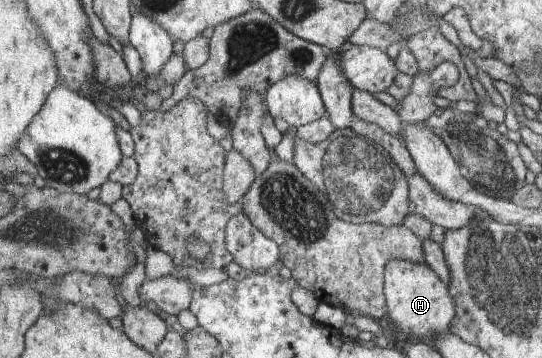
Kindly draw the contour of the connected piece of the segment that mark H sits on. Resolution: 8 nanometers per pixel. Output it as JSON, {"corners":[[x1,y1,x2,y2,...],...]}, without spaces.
{"corners":[[394,258,389,261,383,276,383,300,387,304,387,317,390,320,387,325,393,327,405,340,417,341,430,340,439,333,449,331,457,314,457,303,449,286,439,278,439,275,429,267,428,263,413,263]]}

